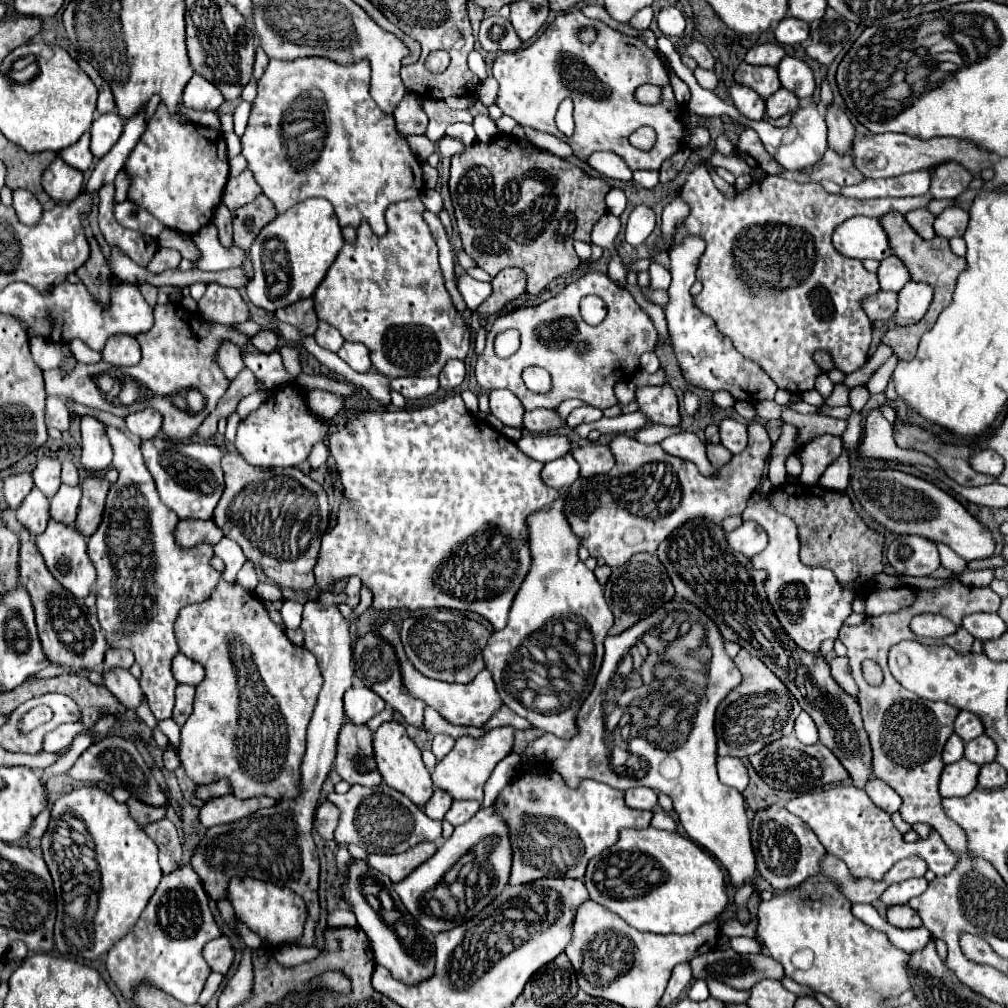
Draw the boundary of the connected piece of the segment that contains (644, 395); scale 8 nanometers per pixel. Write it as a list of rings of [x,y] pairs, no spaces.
[[[671,385],[637,387],[635,401],[639,405],[639,413],[647,415],[649,423],[679,427],[681,413],[679,413],[679,403]]]

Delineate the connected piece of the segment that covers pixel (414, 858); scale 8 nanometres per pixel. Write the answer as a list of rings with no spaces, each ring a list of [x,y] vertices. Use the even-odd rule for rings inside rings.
[[[419,843],[399,855],[369,855],[363,861],[367,863],[367,867],[387,875],[393,883],[399,883],[399,879],[405,879],[413,869],[425,863],[435,851],[437,851],[435,843]]]

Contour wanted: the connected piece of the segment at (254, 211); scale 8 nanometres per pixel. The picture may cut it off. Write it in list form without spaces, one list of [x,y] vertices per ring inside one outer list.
[[[265,195],[257,197],[255,201],[233,211],[233,245],[245,251],[245,261],[241,263],[241,269],[245,271],[249,281],[253,279],[249,247],[255,241],[255,235],[259,235],[259,231],[267,223],[271,223],[271,219],[275,219],[275,217],[277,217],[277,211]]]

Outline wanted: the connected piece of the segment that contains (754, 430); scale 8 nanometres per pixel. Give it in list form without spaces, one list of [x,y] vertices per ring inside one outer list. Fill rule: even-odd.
[[[759,423],[749,425],[749,445],[743,453],[733,455],[733,459],[721,467],[715,479],[703,477],[699,469],[679,457],[673,457],[661,449],[661,445],[643,445],[631,435],[615,435],[609,443],[617,463],[607,475],[595,475],[591,479],[579,477],[565,493],[565,517],[571,525],[571,531],[581,539],[581,545],[589,551],[591,557],[603,557],[609,567],[623,565],[631,555],[647,551],[655,553],[657,545],[679,525],[695,517],[707,517],[713,523],[721,523],[729,515],[741,515],[747,499],[759,487],[765,461],[771,451],[771,441],[767,431]]]

